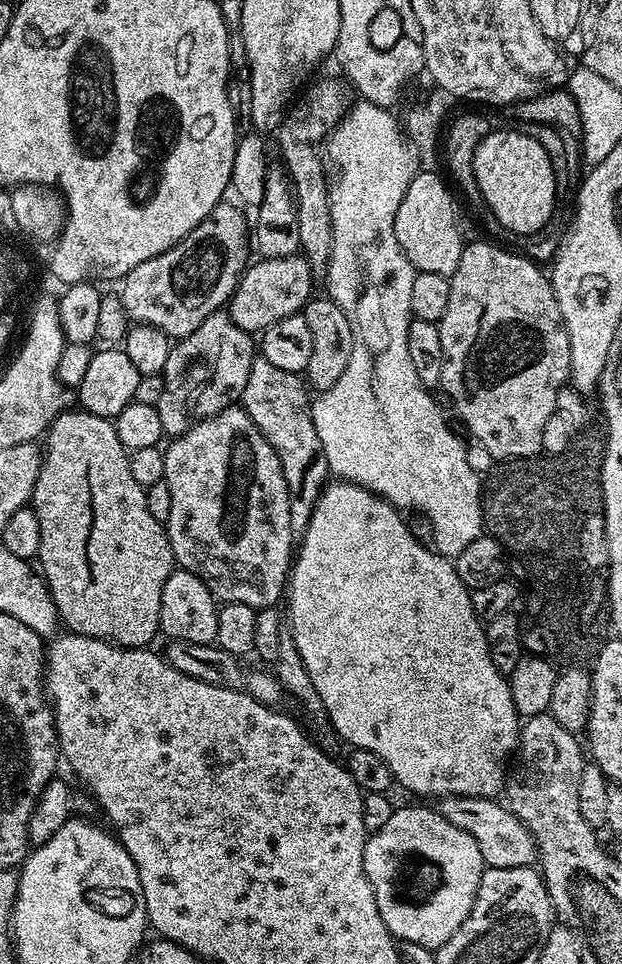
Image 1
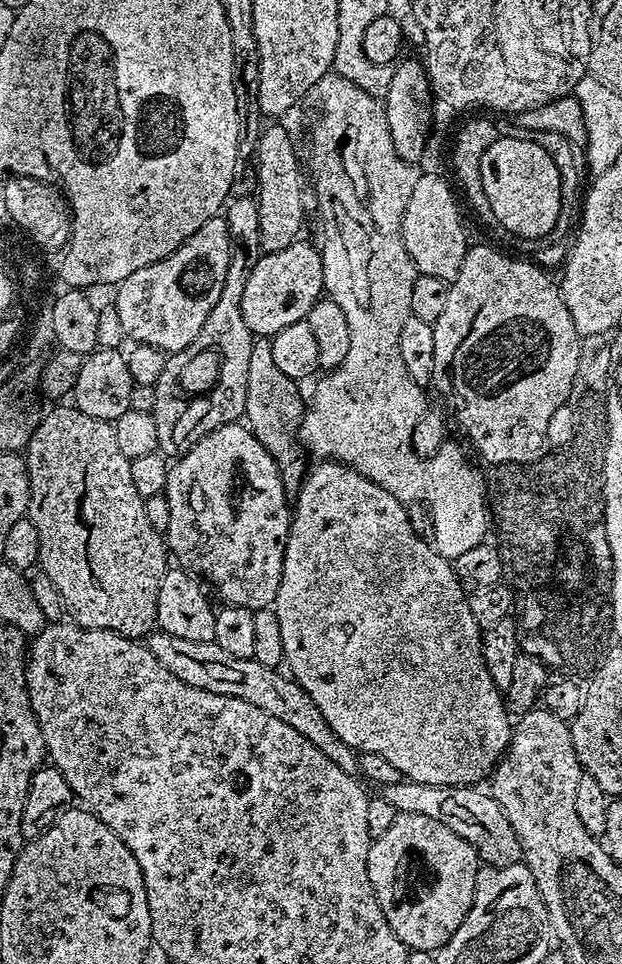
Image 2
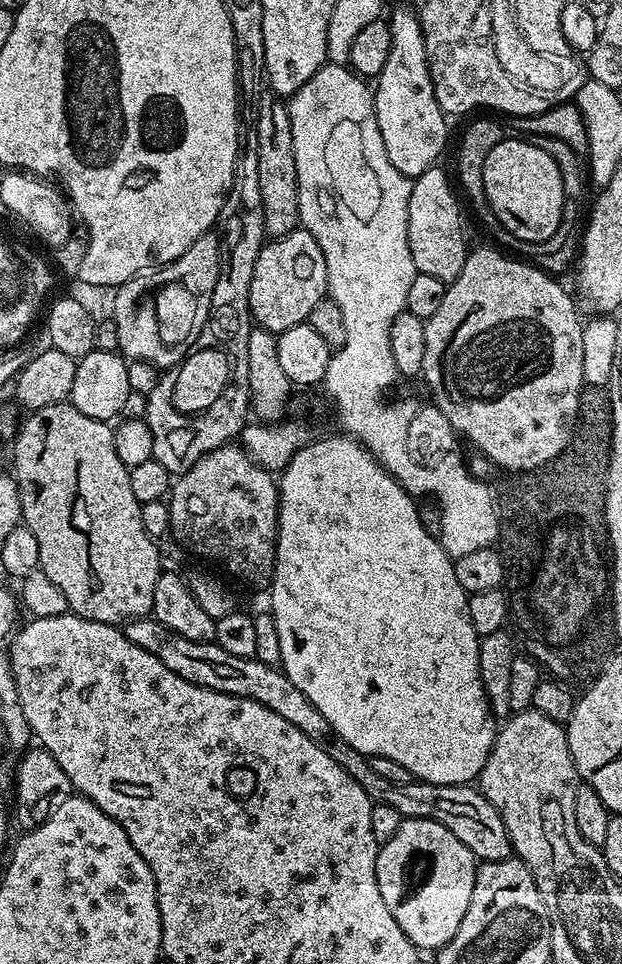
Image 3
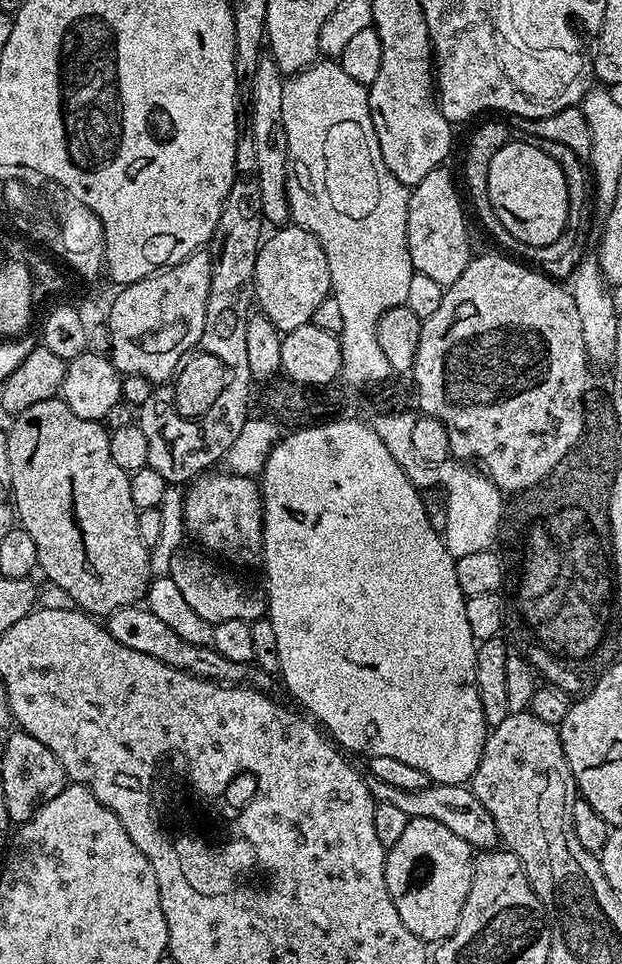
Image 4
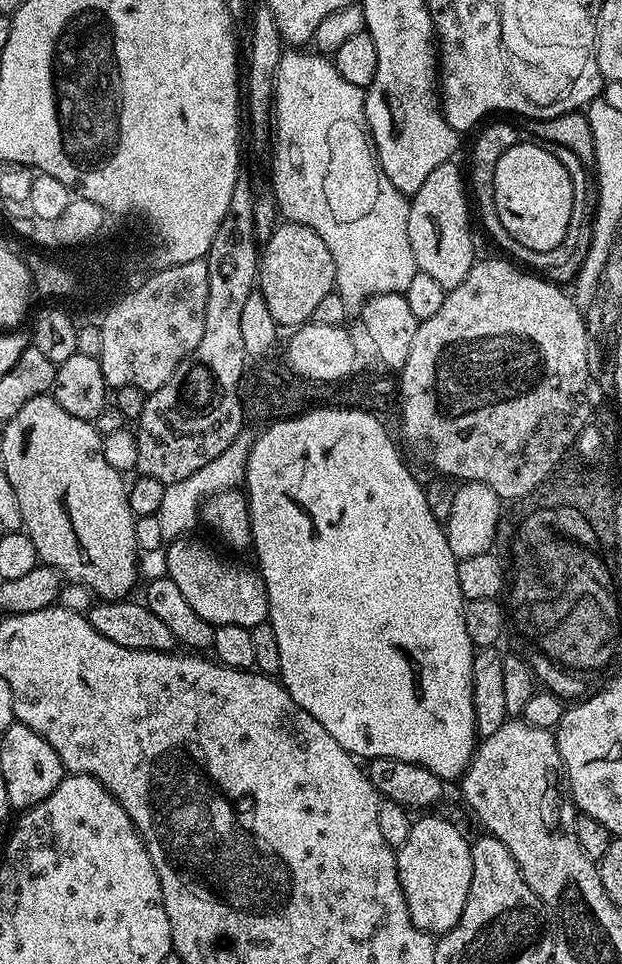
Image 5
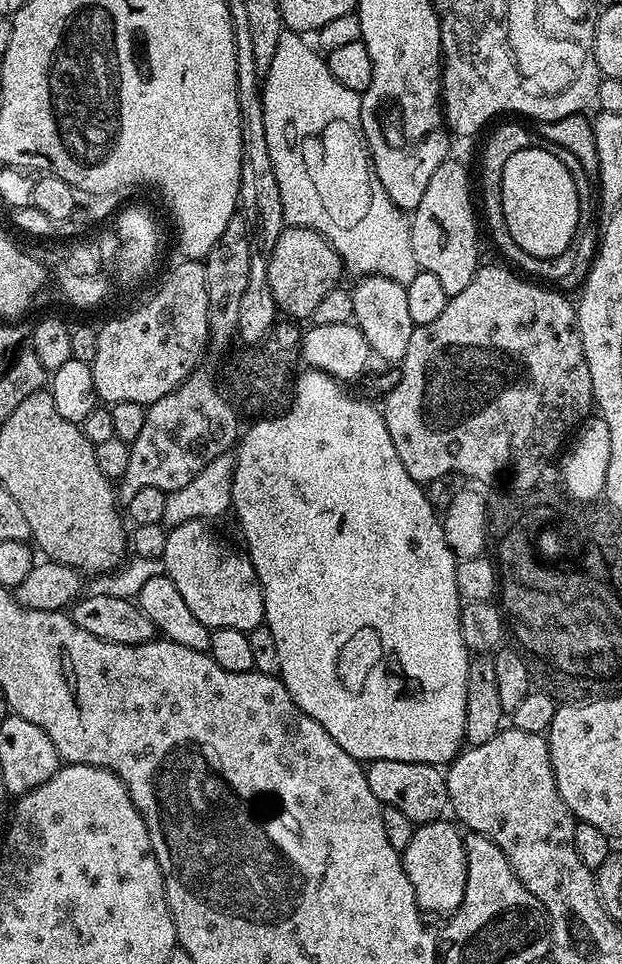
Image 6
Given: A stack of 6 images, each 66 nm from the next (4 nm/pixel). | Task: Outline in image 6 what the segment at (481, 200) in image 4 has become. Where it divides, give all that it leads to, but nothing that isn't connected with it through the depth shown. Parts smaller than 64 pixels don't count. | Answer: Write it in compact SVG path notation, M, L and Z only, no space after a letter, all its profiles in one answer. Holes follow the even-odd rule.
M497 123L495 125L497 128L489 134L488 141L485 142L484 149L480 152L480 188L478 184L478 196L479 199L480 196L484 199L484 212L482 208L483 223L484 220L488 223L488 228L492 231L493 238L504 247L505 254L513 260L511 263L521 273L527 274L532 278L539 278L544 282L552 282L548 280L560 280L567 272L572 272L576 268L577 249L575 247L567 248L561 256L556 256L553 260L534 258L530 254L526 254L526 250L522 250L513 242L508 233L507 226L504 225L504 217L500 214L500 179L502 178L502 166L506 166L506 158L510 158L510 154L514 154L523 148L533 147L534 140L532 140L531 134L520 124L499 124Z

